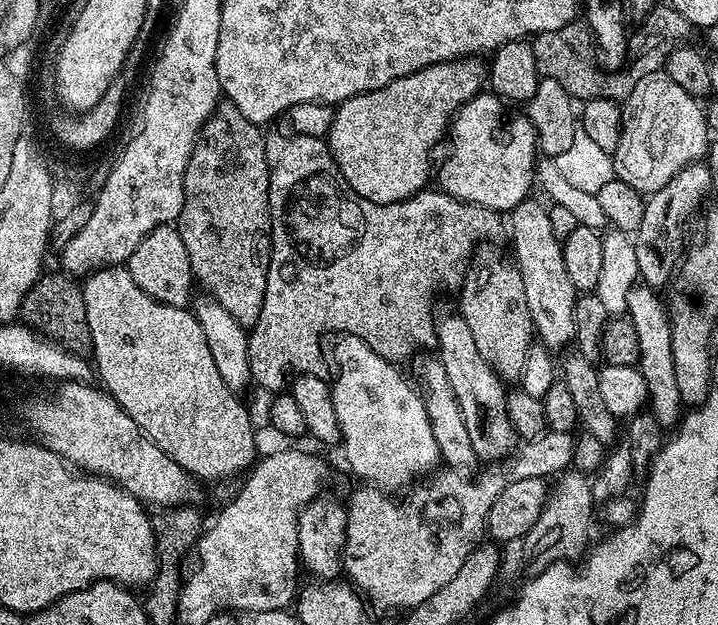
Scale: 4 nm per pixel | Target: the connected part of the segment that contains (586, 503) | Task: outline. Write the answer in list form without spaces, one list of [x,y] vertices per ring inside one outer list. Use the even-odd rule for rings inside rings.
[[[565,470],[555,477],[548,501],[538,514],[538,522],[527,534],[536,549],[534,564],[537,569],[567,561],[569,558],[579,557],[585,551],[586,545],[589,543],[588,531],[592,528],[592,504],[594,505],[592,481],[585,473],[577,470]]]

